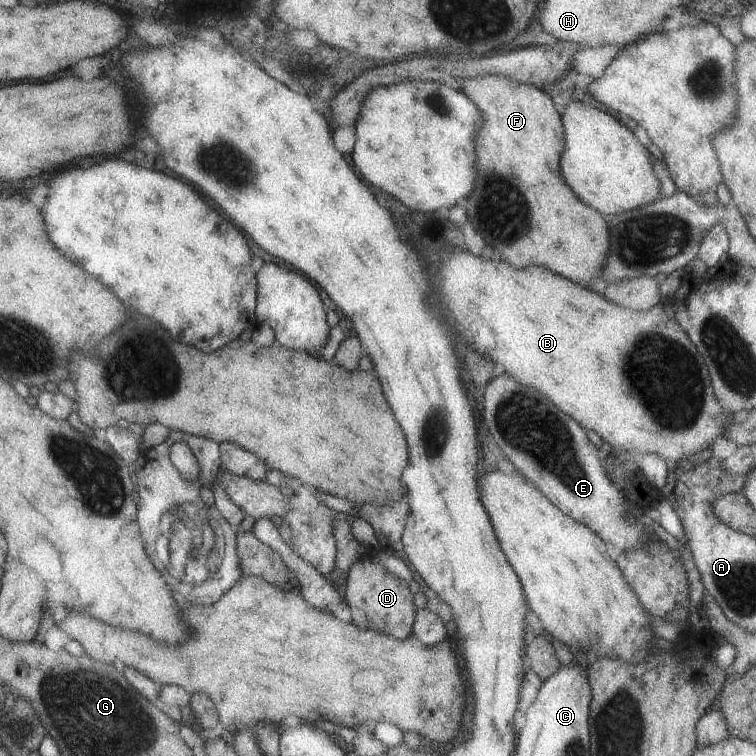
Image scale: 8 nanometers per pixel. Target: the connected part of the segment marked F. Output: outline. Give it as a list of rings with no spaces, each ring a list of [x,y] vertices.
[[[475,76],[459,79],[458,84],[458,89],[477,106],[483,120],[483,126],[477,130],[475,144],[477,172],[473,192],[462,202],[475,232],[481,234],[485,245],[515,268],[537,264],[569,279],[573,284],[588,287],[592,278],[601,278],[601,268],[609,252],[609,228],[606,218],[579,202],[561,180],[557,156],[563,144],[563,126],[551,97],[542,89],[513,82],[507,76]]]

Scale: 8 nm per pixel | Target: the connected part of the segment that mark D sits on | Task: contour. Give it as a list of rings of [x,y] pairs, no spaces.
[[[363,556],[348,570],[345,586],[340,590],[350,611],[351,620],[359,628],[367,628],[403,640],[412,633],[416,608],[407,583],[390,574],[375,558]]]

